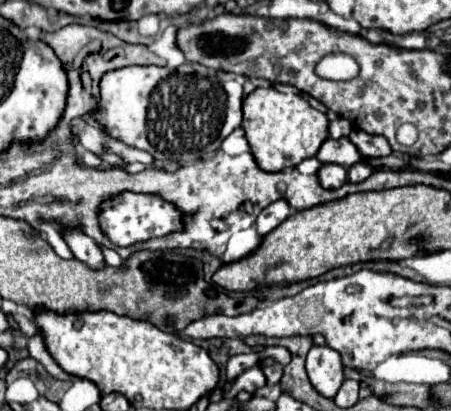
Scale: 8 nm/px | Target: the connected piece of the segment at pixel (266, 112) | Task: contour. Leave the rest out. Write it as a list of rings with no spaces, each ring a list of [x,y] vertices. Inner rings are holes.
[[[256,88],[252,94],[242,98],[242,130],[252,148],[258,166],[266,172],[280,172],[296,166],[306,158],[316,156],[322,142],[328,138],[328,118],[318,112],[294,92],[278,92],[276,88]]]

